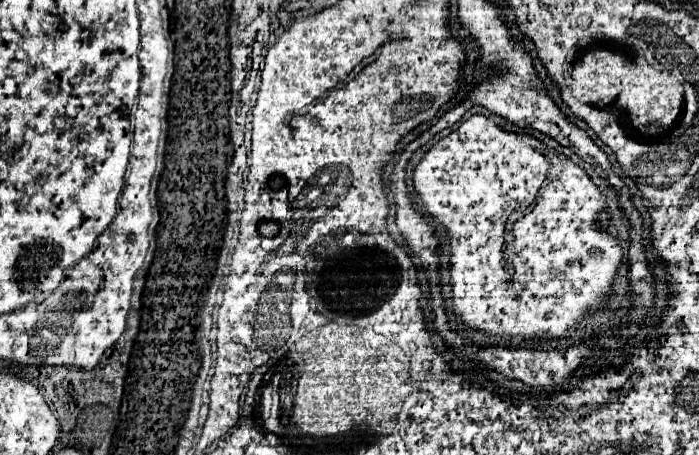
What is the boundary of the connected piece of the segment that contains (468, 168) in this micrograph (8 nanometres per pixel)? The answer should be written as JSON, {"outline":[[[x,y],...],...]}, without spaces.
{"outline":[[[472,116],[464,124],[460,124],[458,130],[450,132],[446,138],[436,142],[428,154],[422,158],[422,162],[414,170],[414,184],[416,194],[422,200],[424,210],[438,220],[444,228],[450,232],[450,282],[452,282],[452,300],[454,310],[462,318],[462,322],[470,328],[476,328],[486,334],[494,336],[520,336],[520,338],[532,338],[532,336],[546,336],[556,338],[560,334],[566,334],[572,326],[578,324],[580,318],[586,318],[590,312],[594,312],[598,304],[608,300],[608,290],[614,282],[614,274],[620,268],[622,260],[622,248],[614,236],[610,236],[606,230],[596,226],[596,216],[600,214],[604,206],[602,192],[594,186],[594,182],[586,176],[586,172],[576,164],[562,164],[558,172],[552,172],[552,164],[546,156],[542,156],[536,150],[528,148],[528,136],[520,136],[514,132],[500,130],[490,118],[486,116]]]}

